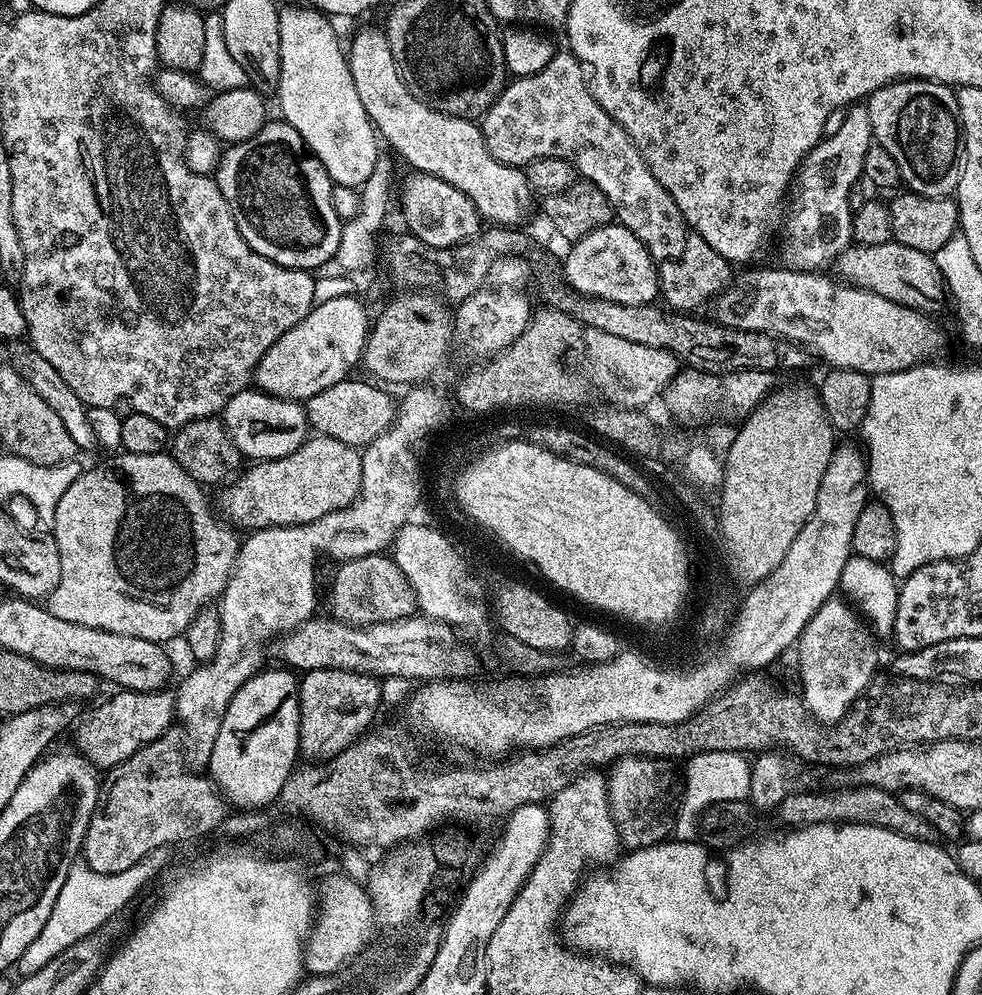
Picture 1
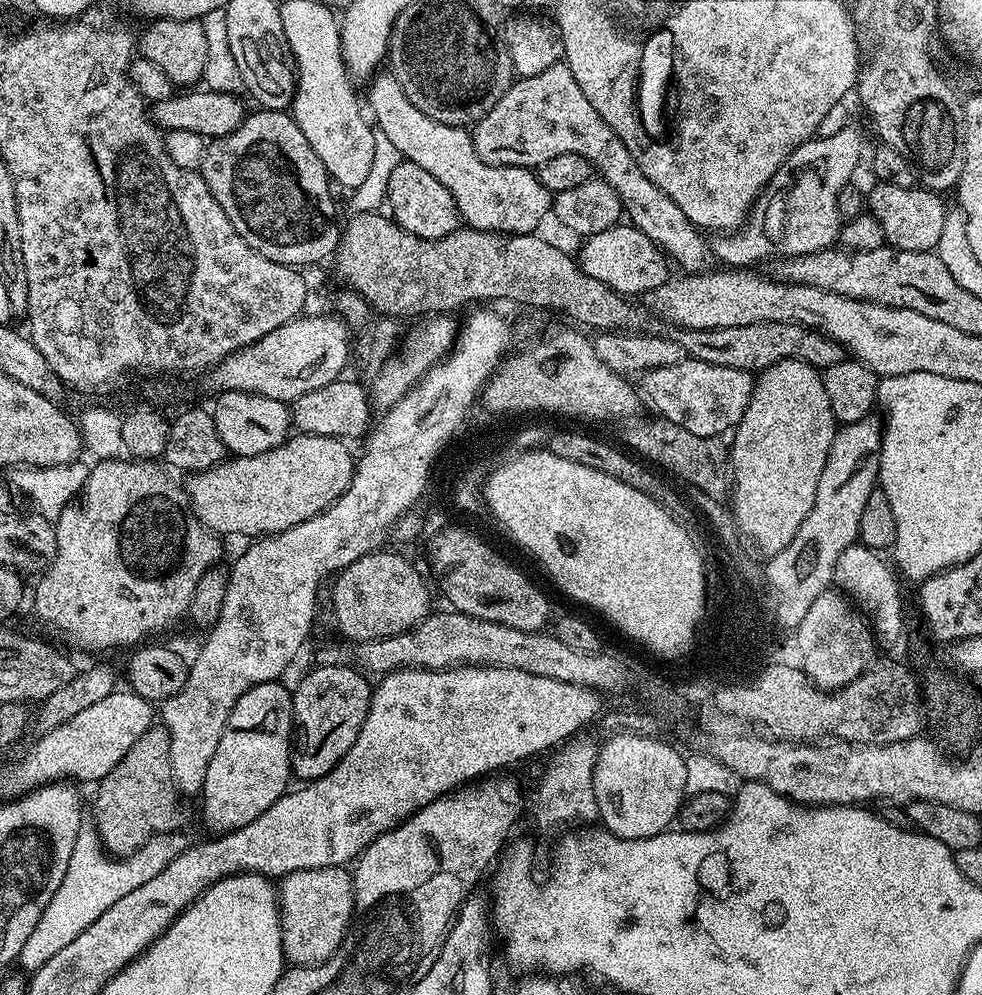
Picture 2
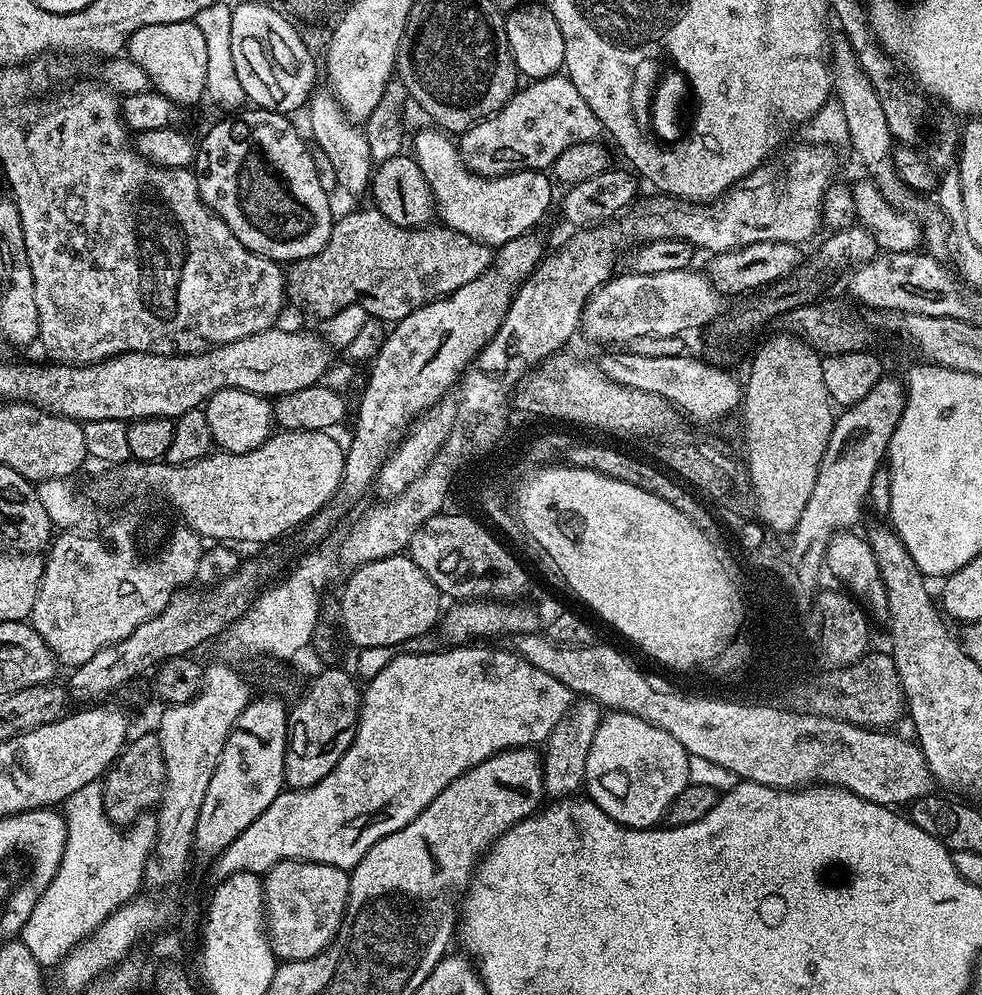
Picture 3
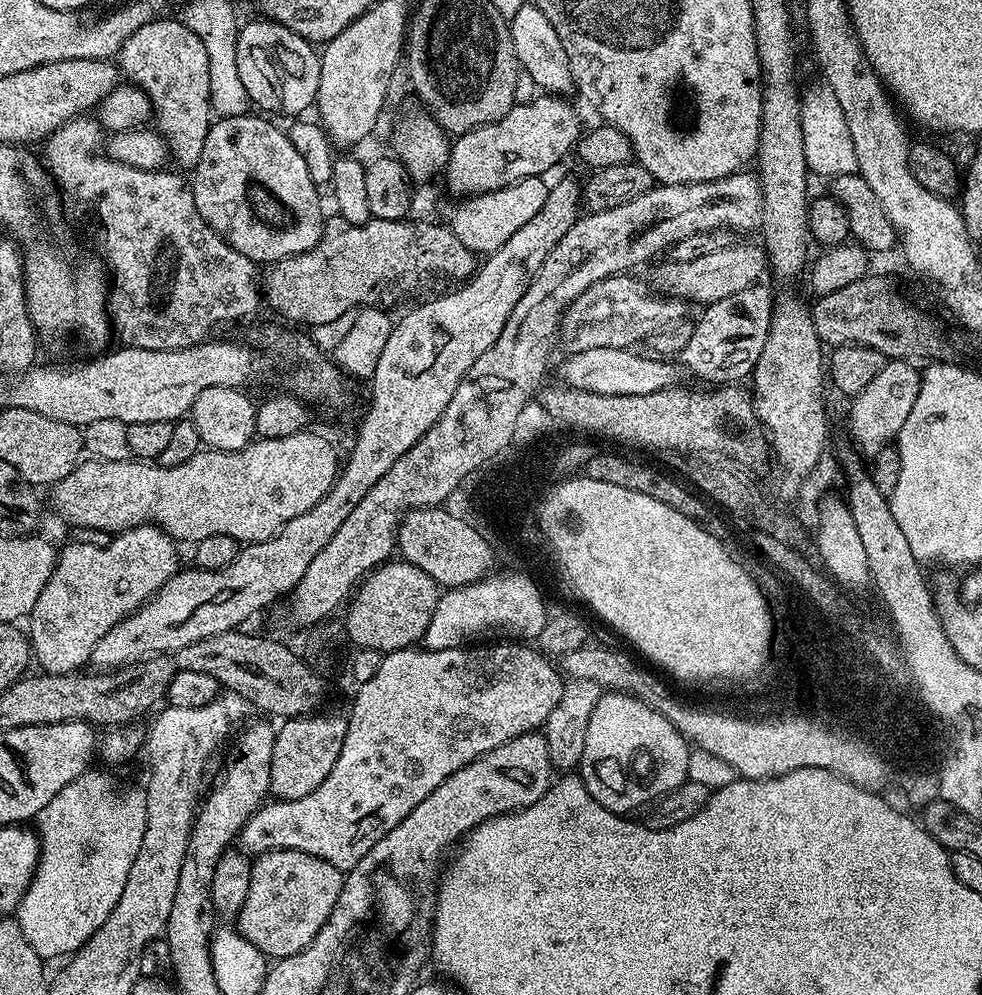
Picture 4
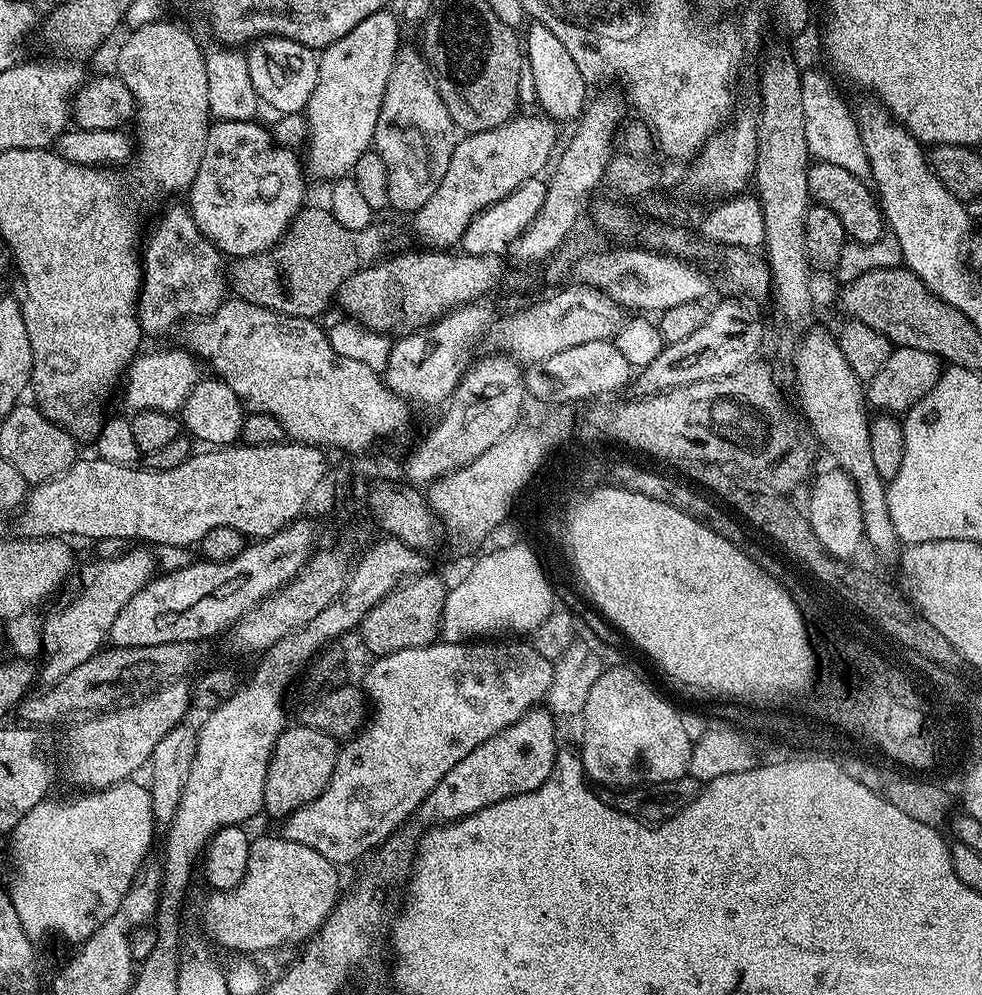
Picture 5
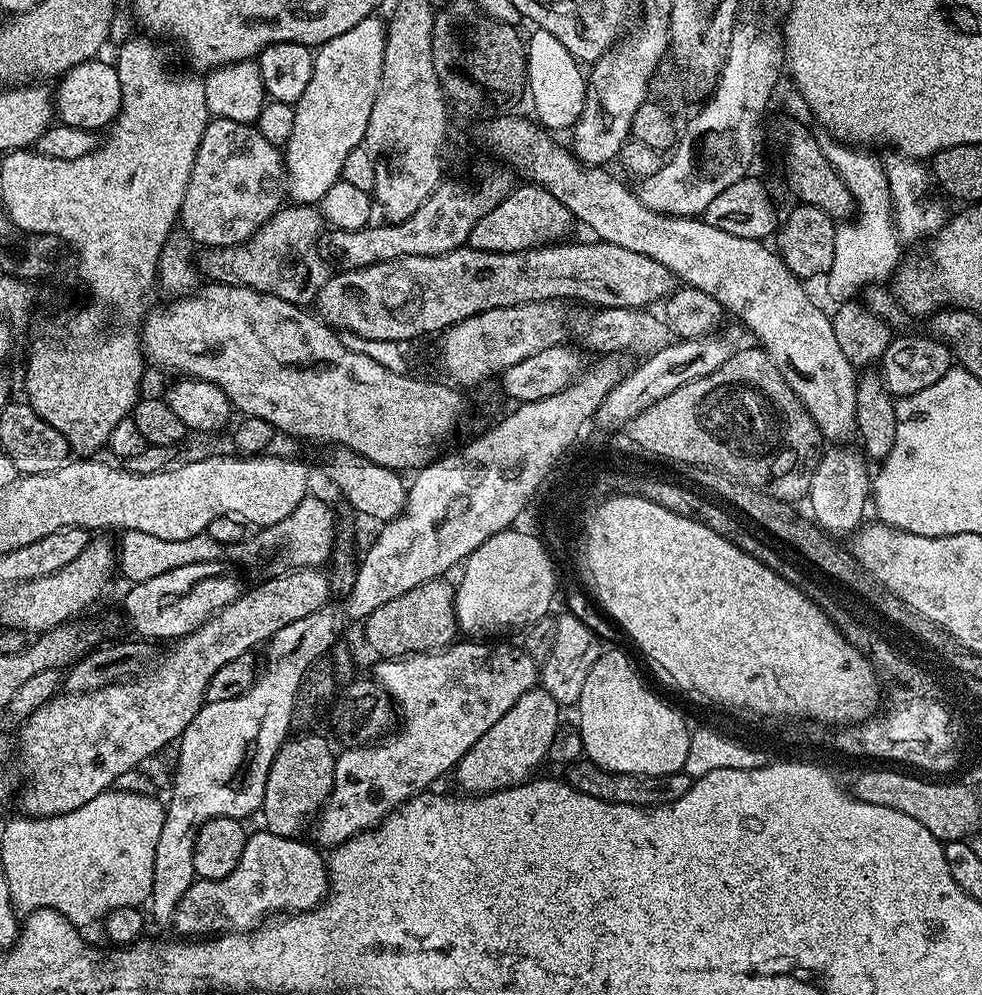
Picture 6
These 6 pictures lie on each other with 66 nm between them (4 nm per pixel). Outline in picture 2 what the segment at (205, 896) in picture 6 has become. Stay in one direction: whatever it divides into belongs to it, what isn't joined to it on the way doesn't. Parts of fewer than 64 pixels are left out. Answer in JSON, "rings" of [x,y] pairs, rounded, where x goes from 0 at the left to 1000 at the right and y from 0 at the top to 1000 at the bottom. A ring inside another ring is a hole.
{"rings":[[[353,871],[293,876],[283,888],[289,964],[297,971],[330,969],[346,953],[360,924],[358,876]]]}

